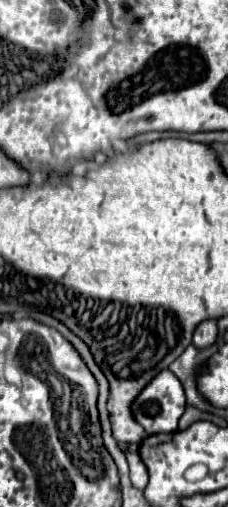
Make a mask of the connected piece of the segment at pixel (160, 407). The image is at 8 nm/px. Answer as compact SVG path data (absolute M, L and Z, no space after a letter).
M162 370L132 402L132 416L148 434L170 434L178 430L184 408L186 396L180 380L170 370Z

